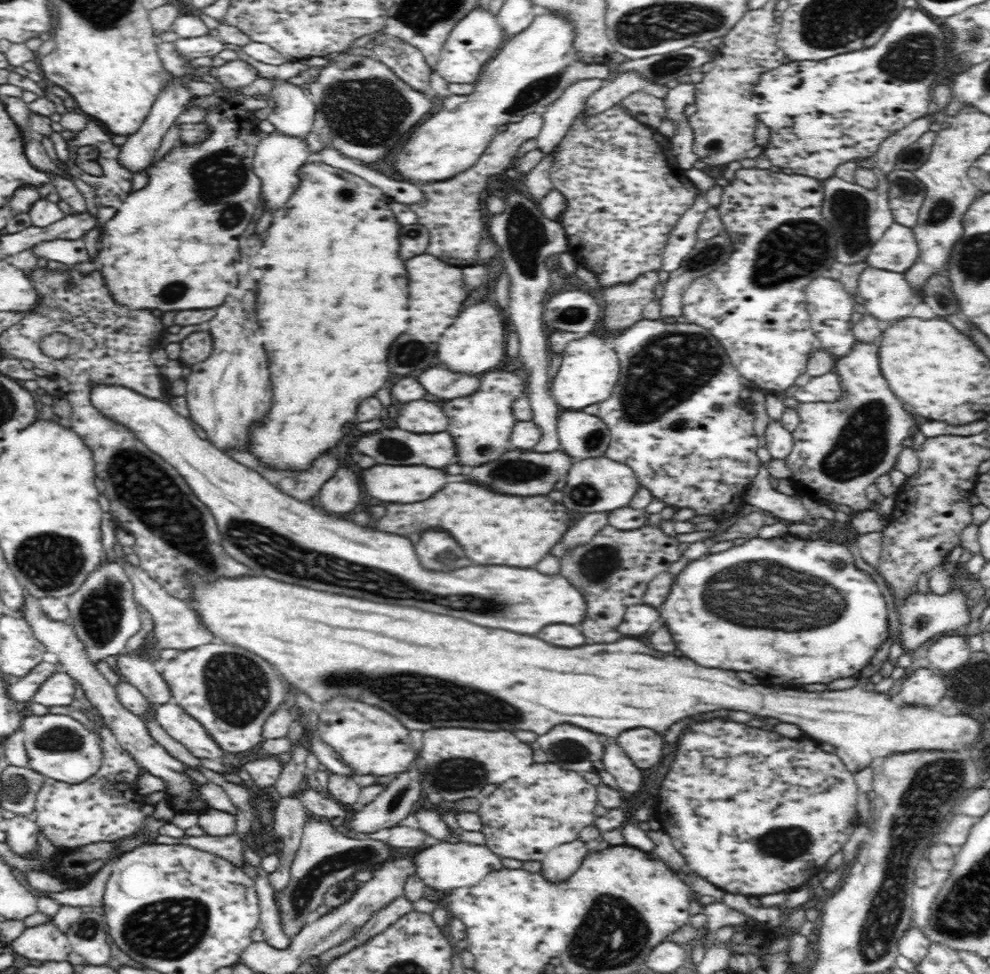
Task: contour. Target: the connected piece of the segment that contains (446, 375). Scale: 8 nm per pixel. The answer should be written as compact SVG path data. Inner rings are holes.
M430 368L418 376L418 382L424 386L424 390L440 400L454 400L460 396L468 396L474 390L478 390L478 380L472 376L452 374L450 370L442 368Z

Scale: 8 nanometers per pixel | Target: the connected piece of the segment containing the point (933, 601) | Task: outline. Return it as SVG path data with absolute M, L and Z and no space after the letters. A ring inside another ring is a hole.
M910 594L910 600L906 604L900 606L900 620L902 620L902 644L904 648L916 648L922 642L926 642L928 638L932 638L938 632L944 630L952 630L952 628L960 628L964 624L970 622L966 606L964 606L964 598L962 594L938 595L930 594L930 596L922 596L922 594Z

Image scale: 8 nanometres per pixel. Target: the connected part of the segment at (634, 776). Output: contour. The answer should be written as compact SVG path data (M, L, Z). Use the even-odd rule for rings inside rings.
M614 740L604 744L604 756L601 758L604 770L614 776L620 790L633 794L640 790L644 782L644 774L632 766L632 761L628 760L624 752L616 752L616 750L620 748L616 748Z

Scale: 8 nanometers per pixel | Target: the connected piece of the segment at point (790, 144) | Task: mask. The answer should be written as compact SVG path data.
M906 7L891 23L888 30L885 30L884 36L880 38L874 46L869 46L864 50L854 50L844 54L837 54L835 57L830 57L819 61L787 61L782 66L770 70L770 72L760 76L760 82L756 84L756 104L752 104L751 112L756 112L758 120L763 122L770 129L770 142L764 146L763 153L769 158L774 166L780 168L790 168L796 174L803 174L809 177L822 179L823 181L837 176L836 168L848 161L854 161L856 158L870 160L876 156L880 146L886 138L890 138L892 134L903 130L912 121L917 118L924 117L930 112L930 104L933 99L934 82L936 78L949 69L948 54L944 54L944 26L940 25L934 17L928 15L924 9Z

